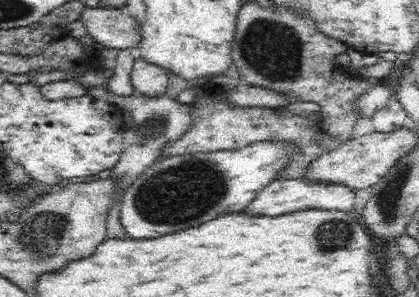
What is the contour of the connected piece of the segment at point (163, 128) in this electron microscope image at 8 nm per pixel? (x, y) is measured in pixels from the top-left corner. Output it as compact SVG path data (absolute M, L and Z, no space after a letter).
M107 84L87 87L87 93L90 96L104 99L107 102L114 103L122 110L130 111L133 122L130 127L124 132L124 141L122 146L124 149L122 155L115 165L114 169L110 171L110 178L116 179L116 197L114 197L114 205L110 209L107 217L107 231L112 233L112 237L124 237L124 228L120 221L120 204L121 197L128 189L128 186L137 180L142 172L150 167L154 162L161 157L161 149L170 141L177 140L185 131L188 131L191 126L191 115L189 114L189 105L182 104L169 95L162 95L156 97L146 96L144 93L134 90L128 95L118 95L111 93L107 89Z

